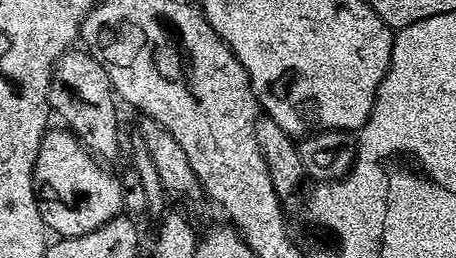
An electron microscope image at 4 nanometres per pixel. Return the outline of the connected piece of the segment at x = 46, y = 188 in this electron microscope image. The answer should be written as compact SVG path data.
M66 127L47 128L44 139L40 143L40 155L34 164L34 190L38 196L40 215L44 219L47 230L51 234L63 237L79 237L88 235L112 218L123 212L122 182L117 176L109 173L107 166L82 145L82 141Z

